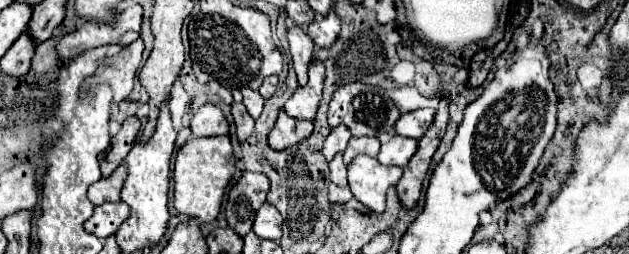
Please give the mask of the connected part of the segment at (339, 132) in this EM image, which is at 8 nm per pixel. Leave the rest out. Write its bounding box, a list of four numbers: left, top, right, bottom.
[324,124,352,162]

